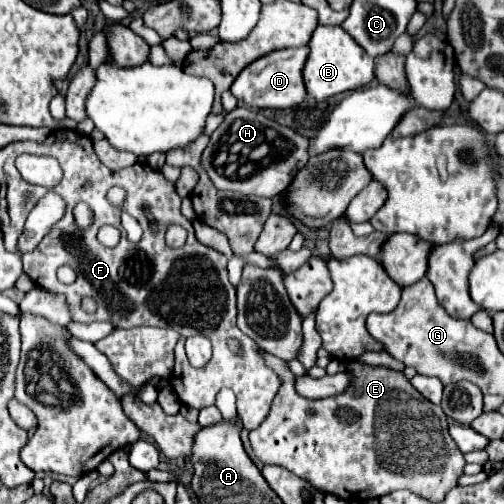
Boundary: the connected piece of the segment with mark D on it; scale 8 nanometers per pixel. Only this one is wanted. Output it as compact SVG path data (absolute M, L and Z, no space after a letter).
M309 46L301 48L283 48L283 50L273 50L251 64L247 64L241 74L235 78L231 92L233 96L243 102L245 106L253 108L293 108L299 106L307 98L307 88L303 84L303 66L309 56Z

